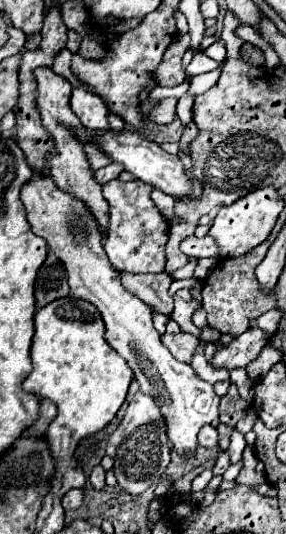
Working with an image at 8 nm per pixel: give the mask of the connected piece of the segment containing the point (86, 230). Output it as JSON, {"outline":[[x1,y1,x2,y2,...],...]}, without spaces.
{"outline":[[33,173,33,179,21,189,21,201,27,209,27,219,33,227,33,233,47,239,49,249,63,261,71,293,77,299,93,303,105,321,107,333,105,339,109,345,125,357,129,367,135,373,135,379,147,395,157,399,161,415,167,425,167,437,173,449,187,461,195,455,199,443,197,433,203,425,211,423,219,411,219,397,213,391,213,385,203,381,189,363,177,361,169,349,161,343,159,331,153,327,151,309,131,295,119,281,113,265,109,263,105,249,101,245,101,231,89,211,73,195,63,193,51,179,51,175]]}

